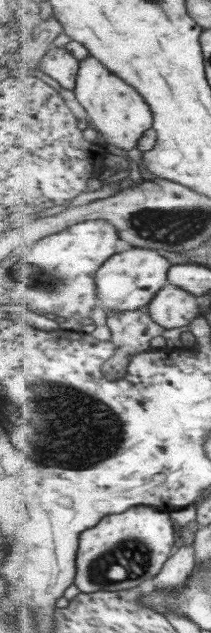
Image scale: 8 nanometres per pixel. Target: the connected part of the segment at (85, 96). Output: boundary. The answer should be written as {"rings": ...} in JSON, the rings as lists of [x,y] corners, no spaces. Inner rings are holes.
{"rings":[[[89,55],[80,61],[74,93],[87,112],[87,120],[103,135],[107,143],[119,149],[127,152],[137,148],[141,137],[153,127],[153,111],[142,93],[95,56]]]}

